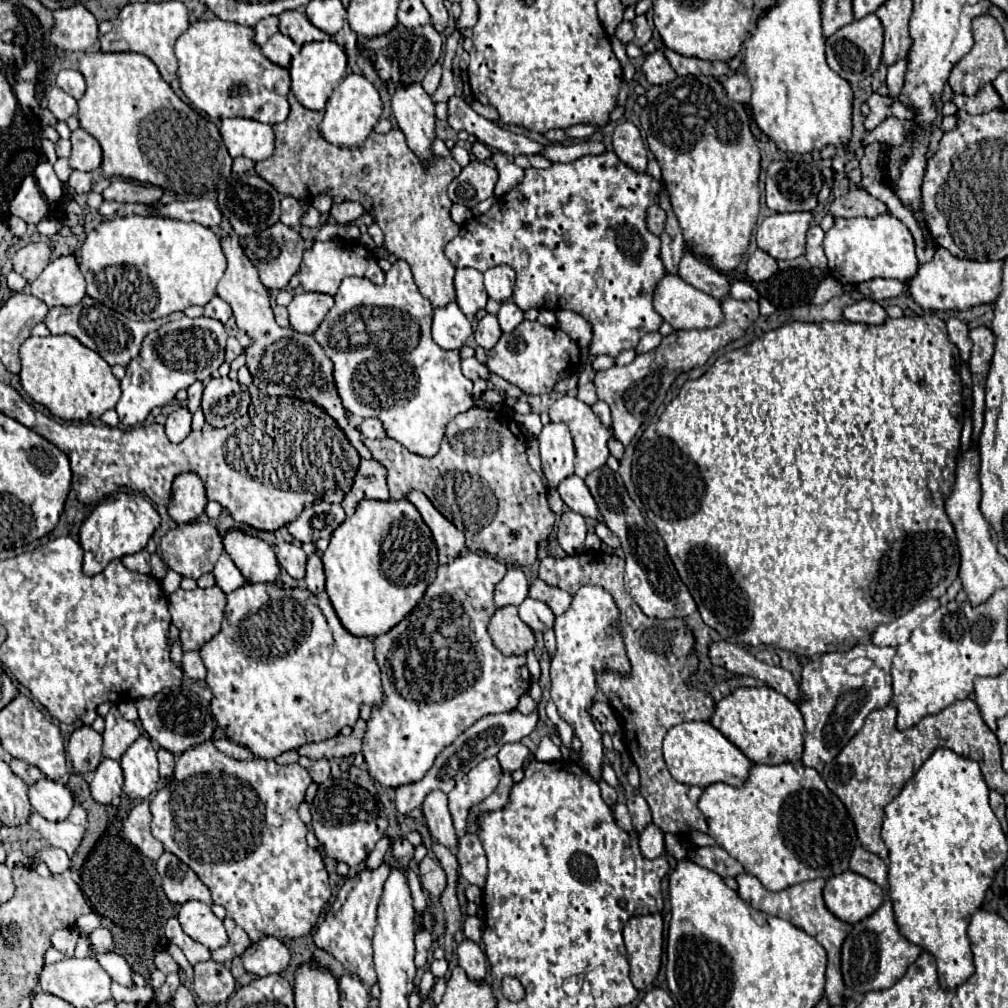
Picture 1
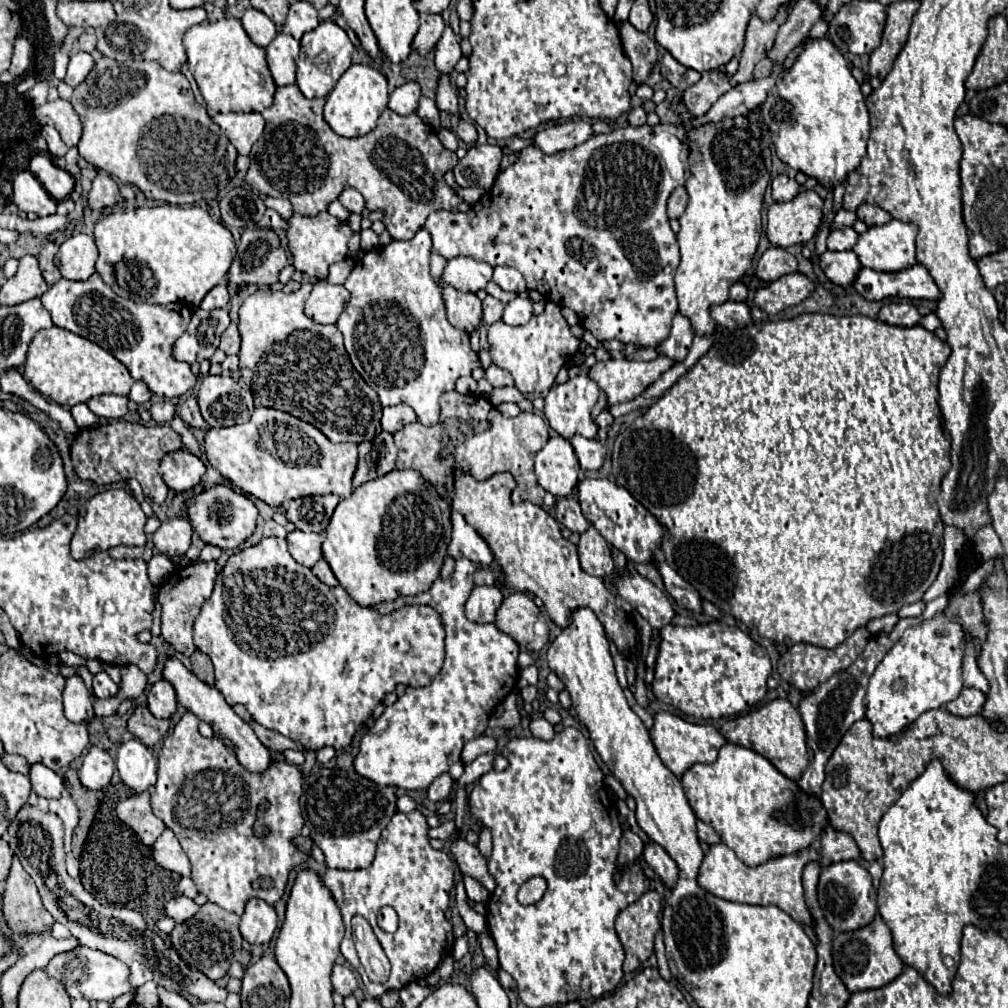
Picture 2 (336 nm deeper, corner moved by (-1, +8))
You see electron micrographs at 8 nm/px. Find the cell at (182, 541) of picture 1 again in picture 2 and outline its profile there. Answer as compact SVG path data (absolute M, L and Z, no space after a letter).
M175 517L161 523L161 527L153 533L153 543L159 553L167 557L181 557L189 551L193 537L193 527L187 517Z

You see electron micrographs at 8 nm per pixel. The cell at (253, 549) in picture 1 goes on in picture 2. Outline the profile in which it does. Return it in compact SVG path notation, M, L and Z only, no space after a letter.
M217 485L209 491L203 491L201 495L189 499L183 515L191 521L193 529L199 533L199 537L205 543L217 545L219 549L237 549L255 533L257 507L253 505L253 501L247 495L237 493L225 485Z

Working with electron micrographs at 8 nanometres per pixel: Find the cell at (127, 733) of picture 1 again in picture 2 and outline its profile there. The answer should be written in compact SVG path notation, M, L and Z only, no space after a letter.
M97 673L97 675L93 675L93 693L95 693L99 699L115 697L117 691L119 691L119 687L109 679L107 673Z

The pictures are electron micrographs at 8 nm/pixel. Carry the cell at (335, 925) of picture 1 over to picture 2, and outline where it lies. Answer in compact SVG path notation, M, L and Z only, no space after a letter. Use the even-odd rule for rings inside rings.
M419 811L395 813L389 825L381 831L377 843L377 855L371 867L361 871L341 871L329 869L323 875L323 883L331 889L337 889L337 883L343 887L343 903L339 905L347 933L341 943L343 957L359 971L365 983L367 995L379 999L389 989L401 989L411 981L421 981L429 977L439 961L445 943L445 935L451 931L451 923L445 919L445 909L449 907L449 891L453 883L453 861L445 851L435 851L429 845L427 821ZM391 905L399 915L399 929L395 933L385 933L377 925L377 913L381 907ZM363 915L373 927L387 959L391 961L391 975L385 983L371 983L365 969L359 963L355 943L351 937L351 919Z

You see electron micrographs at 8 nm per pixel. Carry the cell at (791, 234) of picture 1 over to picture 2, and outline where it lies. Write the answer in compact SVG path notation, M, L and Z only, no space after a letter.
M801 191L787 203L773 203L767 211L767 239L777 247L807 243L823 219L823 199L815 191Z

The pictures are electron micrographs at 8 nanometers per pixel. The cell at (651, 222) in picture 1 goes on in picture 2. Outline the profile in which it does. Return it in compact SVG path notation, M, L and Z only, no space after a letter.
M677 187L667 201L669 219L679 219L685 211L685 205L687 205L687 191L685 191L685 187Z

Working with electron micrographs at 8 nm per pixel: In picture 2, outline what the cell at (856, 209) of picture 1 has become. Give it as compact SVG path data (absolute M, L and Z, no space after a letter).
M869 203L857 207L855 213L857 213L857 217L859 217L861 221L865 221L867 225L883 225L883 223L889 223L889 221L893 219L887 211L883 211L883 209L877 207L877 205L869 205Z

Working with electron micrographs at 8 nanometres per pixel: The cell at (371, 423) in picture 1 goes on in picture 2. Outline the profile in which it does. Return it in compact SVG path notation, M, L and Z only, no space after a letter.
M395 405L395 407L387 407L383 409L383 417L381 417L381 427L387 433L395 433L401 427L405 427L407 423L413 423L417 417L413 413L411 407L407 405Z

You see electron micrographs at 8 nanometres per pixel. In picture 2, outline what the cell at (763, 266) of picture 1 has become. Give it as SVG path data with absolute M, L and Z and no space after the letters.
M769 247L759 263L757 263L757 277L763 281L777 281L781 275L789 275L797 271L797 259L783 247Z

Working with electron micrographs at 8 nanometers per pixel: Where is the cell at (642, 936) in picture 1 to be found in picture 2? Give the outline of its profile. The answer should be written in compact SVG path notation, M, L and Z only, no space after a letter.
M647 891L637 903L617 915L617 935L625 947L623 971L633 973L653 953L655 933L659 931L662 901L657 891Z

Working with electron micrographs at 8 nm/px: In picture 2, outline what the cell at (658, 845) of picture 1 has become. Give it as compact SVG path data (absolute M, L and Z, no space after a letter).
M647 843L645 851L643 851L643 859L661 877L661 881L667 887L675 885L675 881L677 881L677 865L675 865L675 861L669 857L669 853L661 845Z

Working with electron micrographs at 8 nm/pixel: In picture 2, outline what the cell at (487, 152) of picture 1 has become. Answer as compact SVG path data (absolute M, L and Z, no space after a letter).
M449 77L439 79L439 89L437 89L437 107L441 111L447 111L449 115L459 115L459 105L457 105L457 95L449 85Z

